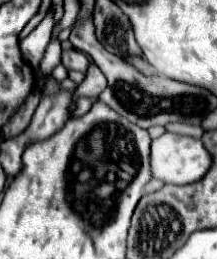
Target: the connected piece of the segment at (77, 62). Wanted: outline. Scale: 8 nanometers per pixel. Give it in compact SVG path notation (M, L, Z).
M75 49L63 51L61 63L63 63L67 69L77 69L77 71L87 71L87 67L89 67L89 59L87 59L81 51L75 51Z

